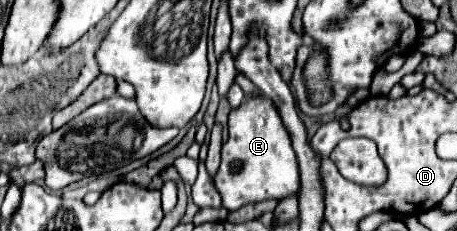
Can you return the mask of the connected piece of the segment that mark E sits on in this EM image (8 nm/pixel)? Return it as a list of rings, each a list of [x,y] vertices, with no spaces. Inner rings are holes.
[[[250,98],[240,108],[230,112],[228,142],[222,146],[222,162],[214,176],[214,184],[222,196],[222,206],[226,210],[238,210],[244,204],[270,198],[284,200],[290,194],[298,194],[300,176],[292,142],[276,106],[268,98]],[[234,160],[242,162],[242,170],[238,174],[230,172],[230,162]]]

